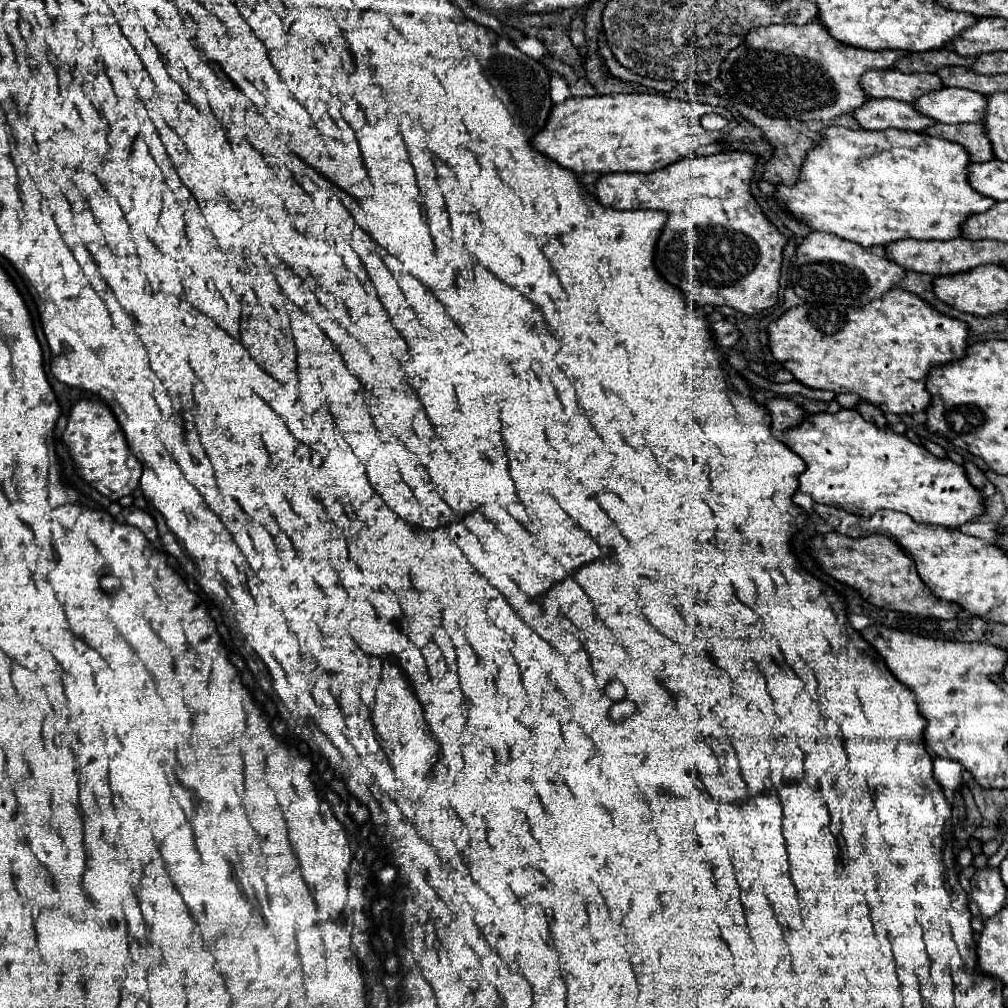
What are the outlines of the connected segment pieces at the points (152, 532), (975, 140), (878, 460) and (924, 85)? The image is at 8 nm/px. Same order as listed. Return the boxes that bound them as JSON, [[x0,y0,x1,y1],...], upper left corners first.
[[121,506,159,542],[925,122,993,162],[783,410,985,528],[861,70,943,104]]

